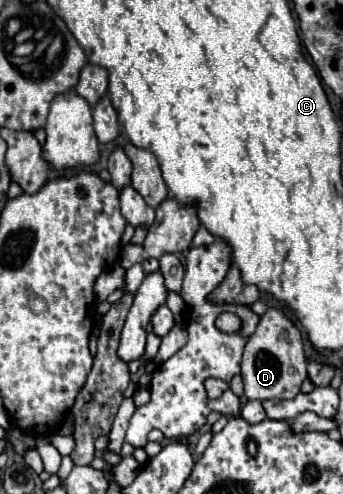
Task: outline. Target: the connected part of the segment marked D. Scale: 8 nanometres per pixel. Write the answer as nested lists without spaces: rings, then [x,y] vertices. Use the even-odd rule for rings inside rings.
[[[267,309],[255,333],[249,337],[243,361],[241,361],[241,377],[245,383],[245,397],[247,399],[293,399],[301,383],[307,377],[307,359],[303,353],[303,341],[299,329],[279,311],[279,309]]]

